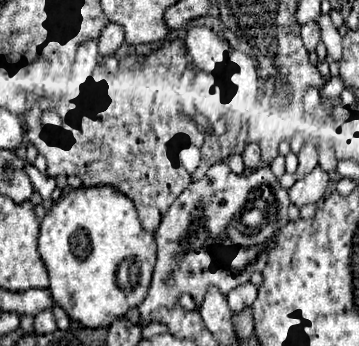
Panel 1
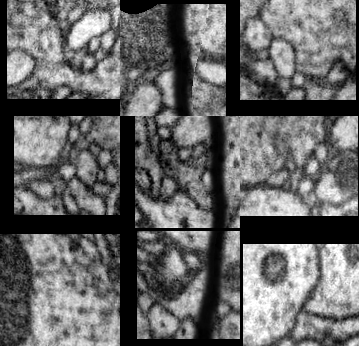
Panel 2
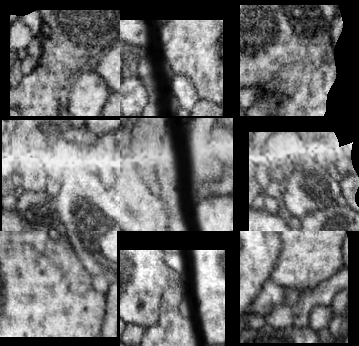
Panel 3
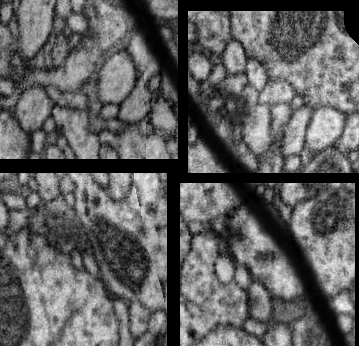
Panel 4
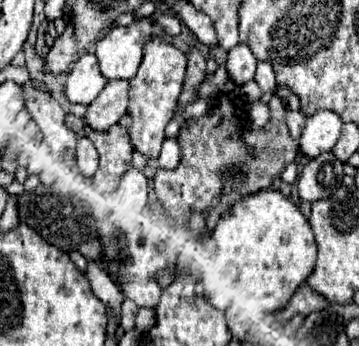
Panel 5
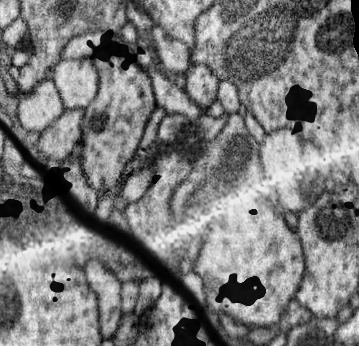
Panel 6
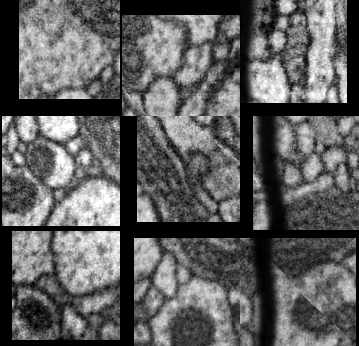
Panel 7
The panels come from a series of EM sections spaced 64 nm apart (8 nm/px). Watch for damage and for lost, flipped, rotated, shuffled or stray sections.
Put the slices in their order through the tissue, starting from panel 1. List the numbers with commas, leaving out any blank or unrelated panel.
1, 2, 3, 4, 5, 6, 7

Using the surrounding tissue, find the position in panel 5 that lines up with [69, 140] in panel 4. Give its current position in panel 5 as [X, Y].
[48, 134]

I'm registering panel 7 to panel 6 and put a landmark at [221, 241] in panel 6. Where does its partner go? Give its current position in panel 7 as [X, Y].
[145, 207]

